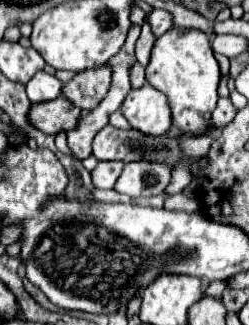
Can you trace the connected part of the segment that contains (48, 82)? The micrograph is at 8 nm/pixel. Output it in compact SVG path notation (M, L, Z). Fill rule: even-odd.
M37 72L29 82L27 82L27 96L33 104L37 102L49 102L55 100L61 94L63 82L57 80L55 76L47 72Z

